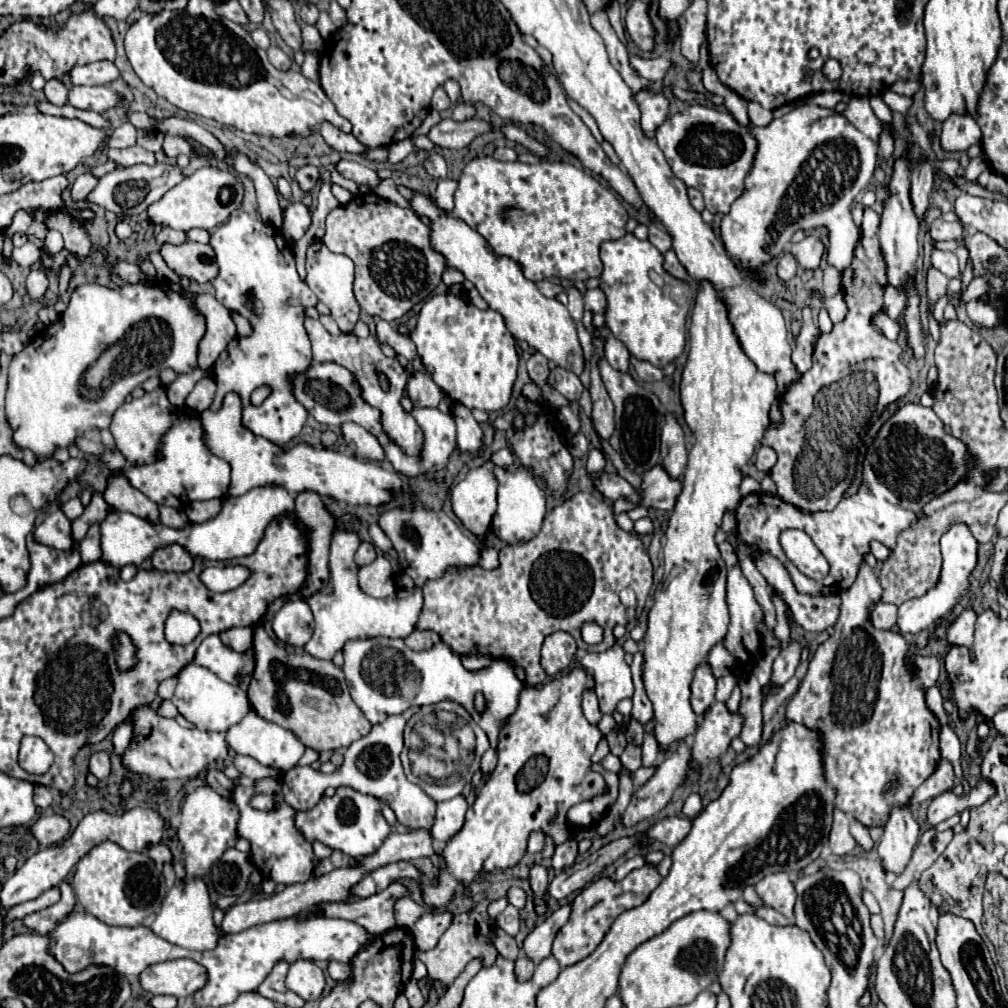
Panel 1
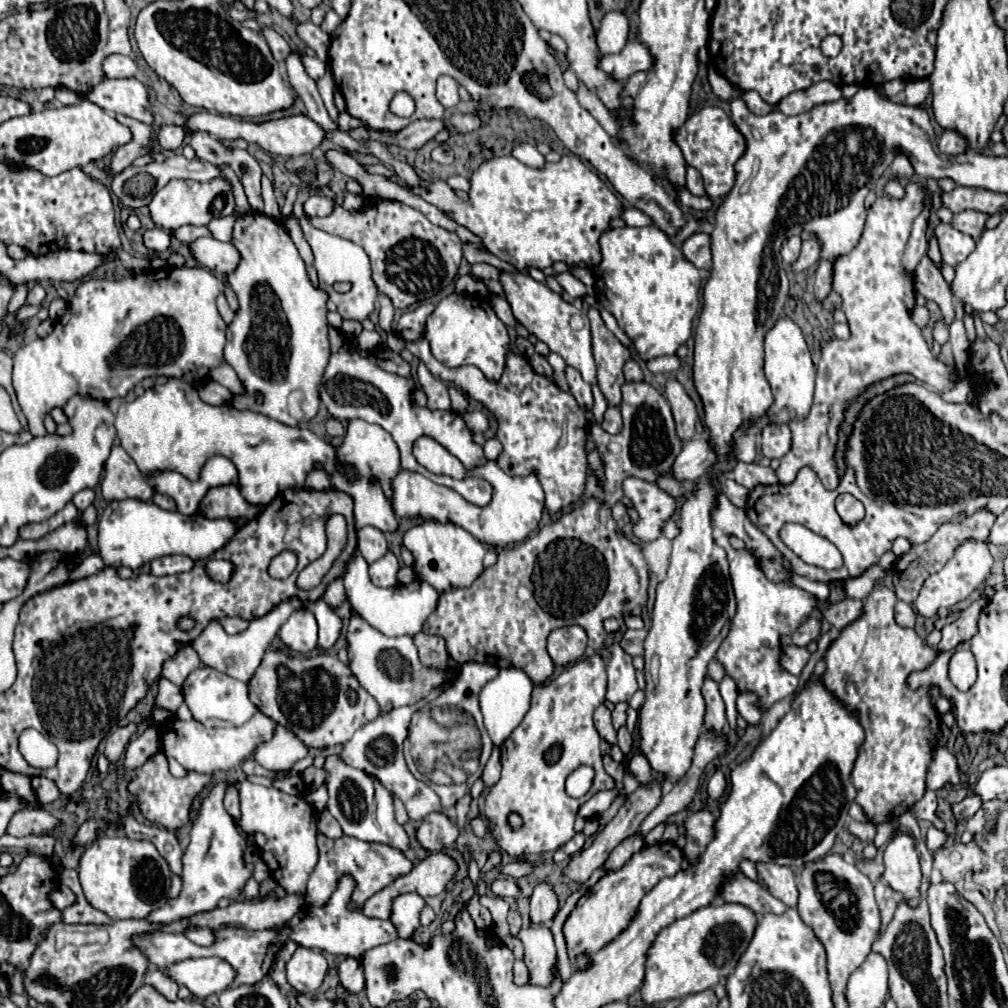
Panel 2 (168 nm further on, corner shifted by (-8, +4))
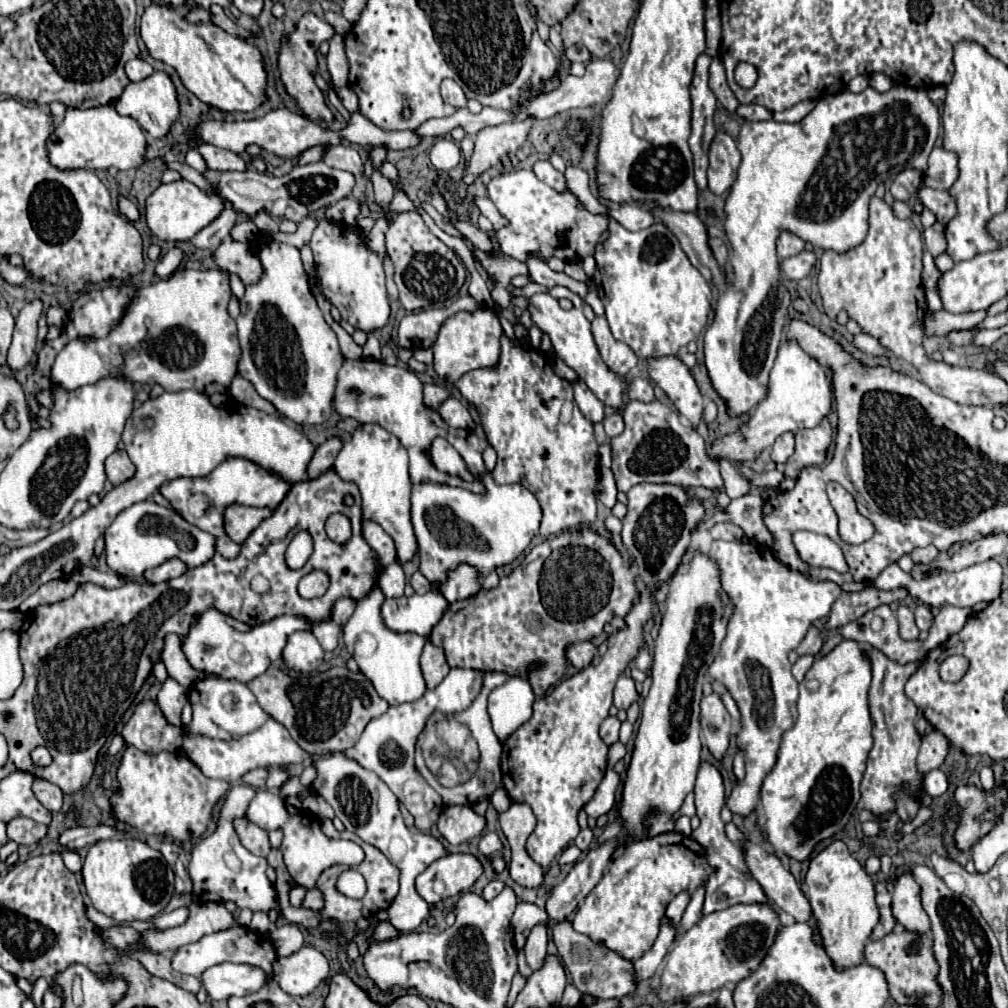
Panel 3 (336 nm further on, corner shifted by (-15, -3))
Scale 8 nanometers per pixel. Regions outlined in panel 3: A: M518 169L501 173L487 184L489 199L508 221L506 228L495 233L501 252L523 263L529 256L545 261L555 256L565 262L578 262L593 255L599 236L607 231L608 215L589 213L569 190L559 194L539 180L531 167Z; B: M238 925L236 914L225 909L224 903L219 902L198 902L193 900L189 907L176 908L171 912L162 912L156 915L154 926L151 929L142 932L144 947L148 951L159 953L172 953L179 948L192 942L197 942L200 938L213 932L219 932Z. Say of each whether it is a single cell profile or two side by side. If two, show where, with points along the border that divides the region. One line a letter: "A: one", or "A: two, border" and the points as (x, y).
A: one
B: two, border (188, 907), (189, 913), (183, 923), (174, 927), (156, 929)

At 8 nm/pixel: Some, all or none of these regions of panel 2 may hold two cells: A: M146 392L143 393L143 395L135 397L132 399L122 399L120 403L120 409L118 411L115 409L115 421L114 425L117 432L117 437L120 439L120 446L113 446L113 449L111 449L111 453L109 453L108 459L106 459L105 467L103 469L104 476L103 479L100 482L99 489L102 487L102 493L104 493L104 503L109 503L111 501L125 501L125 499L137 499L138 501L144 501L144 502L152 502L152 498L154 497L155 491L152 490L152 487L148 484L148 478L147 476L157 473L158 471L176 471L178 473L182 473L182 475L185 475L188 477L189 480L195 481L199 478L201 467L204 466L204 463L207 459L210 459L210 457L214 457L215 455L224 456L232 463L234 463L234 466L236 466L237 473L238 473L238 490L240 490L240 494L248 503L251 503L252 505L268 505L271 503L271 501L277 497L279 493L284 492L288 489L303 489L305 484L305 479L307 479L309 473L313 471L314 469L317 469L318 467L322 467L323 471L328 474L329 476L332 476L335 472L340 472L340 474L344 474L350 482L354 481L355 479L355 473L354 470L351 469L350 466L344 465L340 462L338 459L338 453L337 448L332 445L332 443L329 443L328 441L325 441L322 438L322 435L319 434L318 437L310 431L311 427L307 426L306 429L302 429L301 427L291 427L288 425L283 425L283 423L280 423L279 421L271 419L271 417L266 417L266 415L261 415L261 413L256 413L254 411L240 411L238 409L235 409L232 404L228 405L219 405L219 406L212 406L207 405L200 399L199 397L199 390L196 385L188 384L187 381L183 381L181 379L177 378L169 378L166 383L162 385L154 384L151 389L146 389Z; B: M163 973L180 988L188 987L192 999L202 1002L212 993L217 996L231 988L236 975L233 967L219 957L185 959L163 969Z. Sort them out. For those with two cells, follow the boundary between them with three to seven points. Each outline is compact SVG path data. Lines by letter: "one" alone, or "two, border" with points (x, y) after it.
A: two, border (120, 446), (133, 461), (146, 476)
B: one

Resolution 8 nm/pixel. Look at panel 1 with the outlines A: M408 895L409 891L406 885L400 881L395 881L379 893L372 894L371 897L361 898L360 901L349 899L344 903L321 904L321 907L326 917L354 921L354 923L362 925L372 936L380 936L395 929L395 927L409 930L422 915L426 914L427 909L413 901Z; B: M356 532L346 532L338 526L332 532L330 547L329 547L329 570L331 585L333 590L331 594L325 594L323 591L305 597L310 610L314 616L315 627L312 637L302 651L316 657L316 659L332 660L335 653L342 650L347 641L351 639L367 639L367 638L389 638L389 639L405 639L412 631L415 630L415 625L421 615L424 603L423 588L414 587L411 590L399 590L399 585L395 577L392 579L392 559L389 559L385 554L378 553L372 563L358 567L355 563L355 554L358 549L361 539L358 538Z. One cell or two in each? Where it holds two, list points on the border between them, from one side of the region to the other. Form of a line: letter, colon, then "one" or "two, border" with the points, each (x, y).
A: two, border (407, 896), (402, 896), (394, 904), (394, 923), (396, 926)
B: two, border (359, 568), (356, 573), (357, 582), (367, 594), (382, 597), (399, 590)

